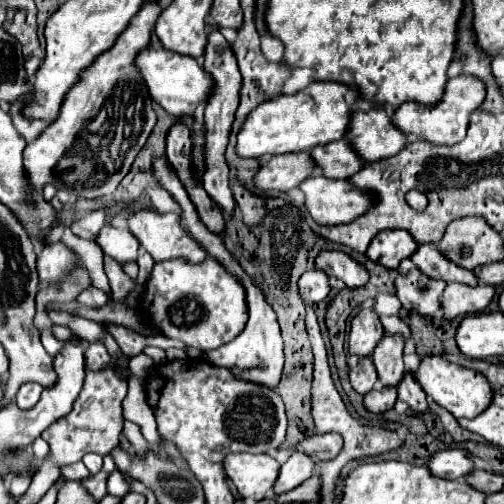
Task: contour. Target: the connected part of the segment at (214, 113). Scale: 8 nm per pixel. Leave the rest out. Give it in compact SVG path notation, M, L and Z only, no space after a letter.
M219 30L209 34L209 42L207 42L207 50L205 50L205 64L203 66L207 68L207 72L215 80L215 94L211 96L211 100L205 106L205 126L203 126L205 172L203 172L203 188L215 200L215 204L219 204L223 210L233 214L235 200L233 200L231 188L229 188L229 166L225 162L225 148L229 144L229 132L231 132L231 124L235 120L235 110L239 106L241 76L239 76L235 54L231 52L231 44L223 38L223 34Z

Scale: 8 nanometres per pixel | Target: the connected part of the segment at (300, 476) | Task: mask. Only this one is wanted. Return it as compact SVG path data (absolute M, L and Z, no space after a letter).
M293 452L289 456L289 460L281 466L281 472L279 472L279 478L275 482L273 492L283 494L283 492L289 492L289 490L297 488L301 482L311 478L313 468L315 468L315 460L309 454Z

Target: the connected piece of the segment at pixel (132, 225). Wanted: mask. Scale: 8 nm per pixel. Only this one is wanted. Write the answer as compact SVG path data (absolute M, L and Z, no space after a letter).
M141 210L141 212L137 212L129 218L129 230L139 238L141 248L145 252L149 252L155 262L181 258L181 256L187 258L189 262L203 262L209 256L207 250L195 238L191 238L191 234L183 228L181 216L177 212L159 214L159 212L153 212L153 210Z

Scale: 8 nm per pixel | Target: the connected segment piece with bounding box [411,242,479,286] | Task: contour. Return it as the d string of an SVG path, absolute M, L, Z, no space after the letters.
M431 242L421 244L413 252L411 260L417 264L417 268L421 272L425 272L431 278L445 280L445 282L461 282L467 286L479 284L479 278L475 276L473 270L459 268L459 264L453 264L453 260L447 260L447 256L443 256L443 252L439 250L437 244L431 244Z

